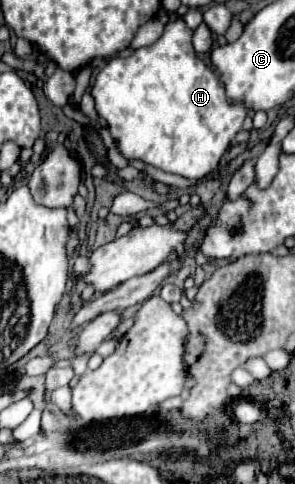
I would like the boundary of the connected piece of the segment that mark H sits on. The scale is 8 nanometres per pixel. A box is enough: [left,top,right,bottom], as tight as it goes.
[92,19,246,179]

